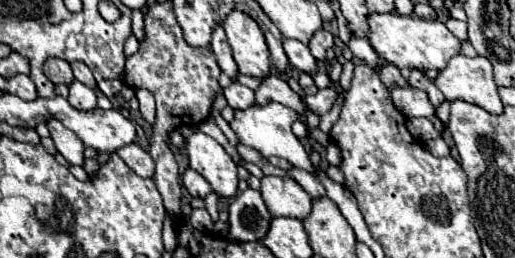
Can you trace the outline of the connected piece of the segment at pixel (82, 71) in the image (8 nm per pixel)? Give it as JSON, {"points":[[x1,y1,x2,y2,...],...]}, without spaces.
{"points":[[72,63,72,71,74,71,76,81,80,81,80,83,84,83,86,87,98,91,98,85,96,85,96,81,94,81,94,75,92,75,92,71,90,71,84,63]]}

